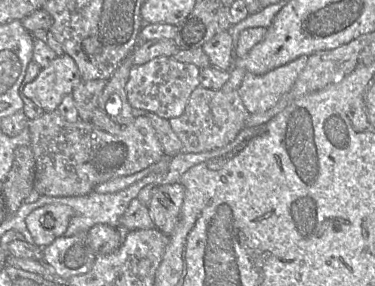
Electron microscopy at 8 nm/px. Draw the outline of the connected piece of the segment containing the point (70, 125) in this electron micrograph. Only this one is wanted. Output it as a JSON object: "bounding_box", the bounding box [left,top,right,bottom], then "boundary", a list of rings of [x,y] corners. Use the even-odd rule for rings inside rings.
{"bounding_box":[29,111,164,196],"boundary":[[[57,111],[29,120],[30,148],[35,159],[34,190],[40,195],[82,196],[94,187],[139,172],[164,155],[162,145],[147,116],[138,116],[117,134],[101,130],[91,121],[69,122]]]}

